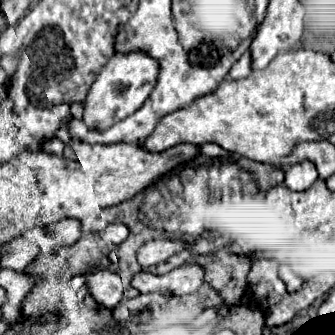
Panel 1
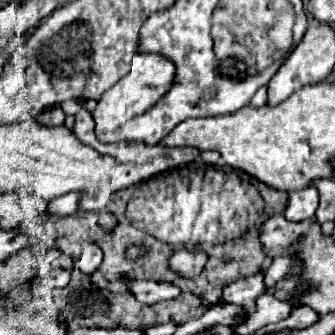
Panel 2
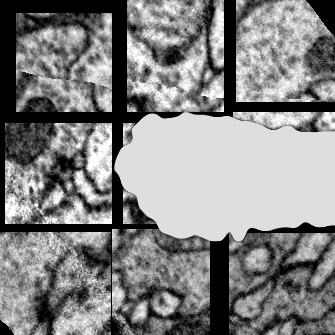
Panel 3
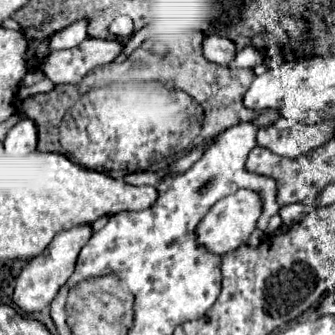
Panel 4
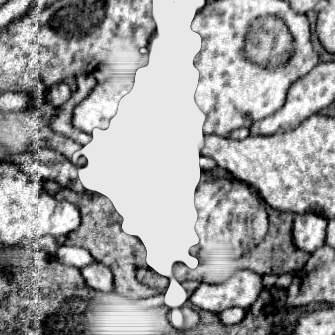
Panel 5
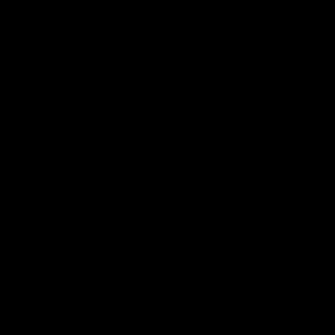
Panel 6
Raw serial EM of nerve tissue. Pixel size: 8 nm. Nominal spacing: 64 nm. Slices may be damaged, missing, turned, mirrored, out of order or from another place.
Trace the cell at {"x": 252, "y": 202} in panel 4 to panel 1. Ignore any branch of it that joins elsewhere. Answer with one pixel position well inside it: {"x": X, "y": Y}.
{"x": 126, "y": 84}

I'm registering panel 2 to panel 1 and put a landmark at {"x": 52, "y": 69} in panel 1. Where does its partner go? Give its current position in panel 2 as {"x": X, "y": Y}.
{"x": 77, "y": 66}

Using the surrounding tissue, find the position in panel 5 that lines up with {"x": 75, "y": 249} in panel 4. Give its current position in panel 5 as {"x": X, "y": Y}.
{"x": 277, "y": 111}

